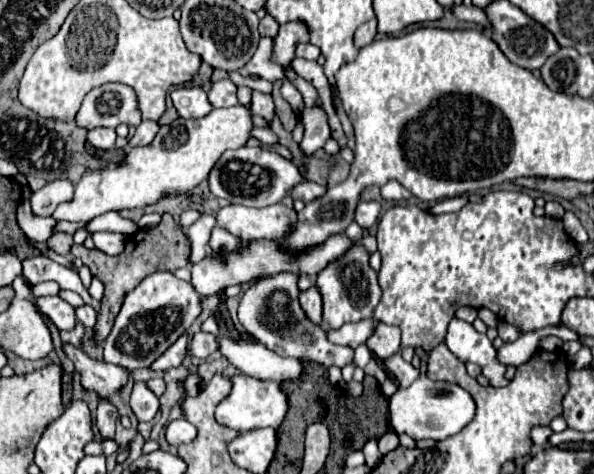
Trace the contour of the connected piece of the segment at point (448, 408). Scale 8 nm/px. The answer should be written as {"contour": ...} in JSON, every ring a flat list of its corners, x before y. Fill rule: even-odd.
{"contour":[[424,373,406,389,398,389,390,397,390,415,388,421,396,433,404,433,416,441,432,439,444,441,464,429,476,413,474,397,456,383,450,381,432,381]]}

